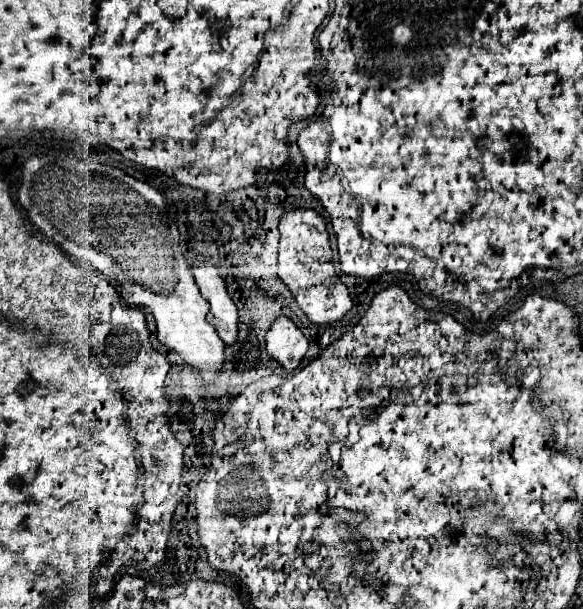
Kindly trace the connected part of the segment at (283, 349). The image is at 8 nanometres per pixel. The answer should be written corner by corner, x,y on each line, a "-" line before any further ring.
279,316
273,320
267,332
267,354
269,358
281,362
287,372
299,368
301,360
305,358
309,348
307,338
303,336
301,328
287,316

